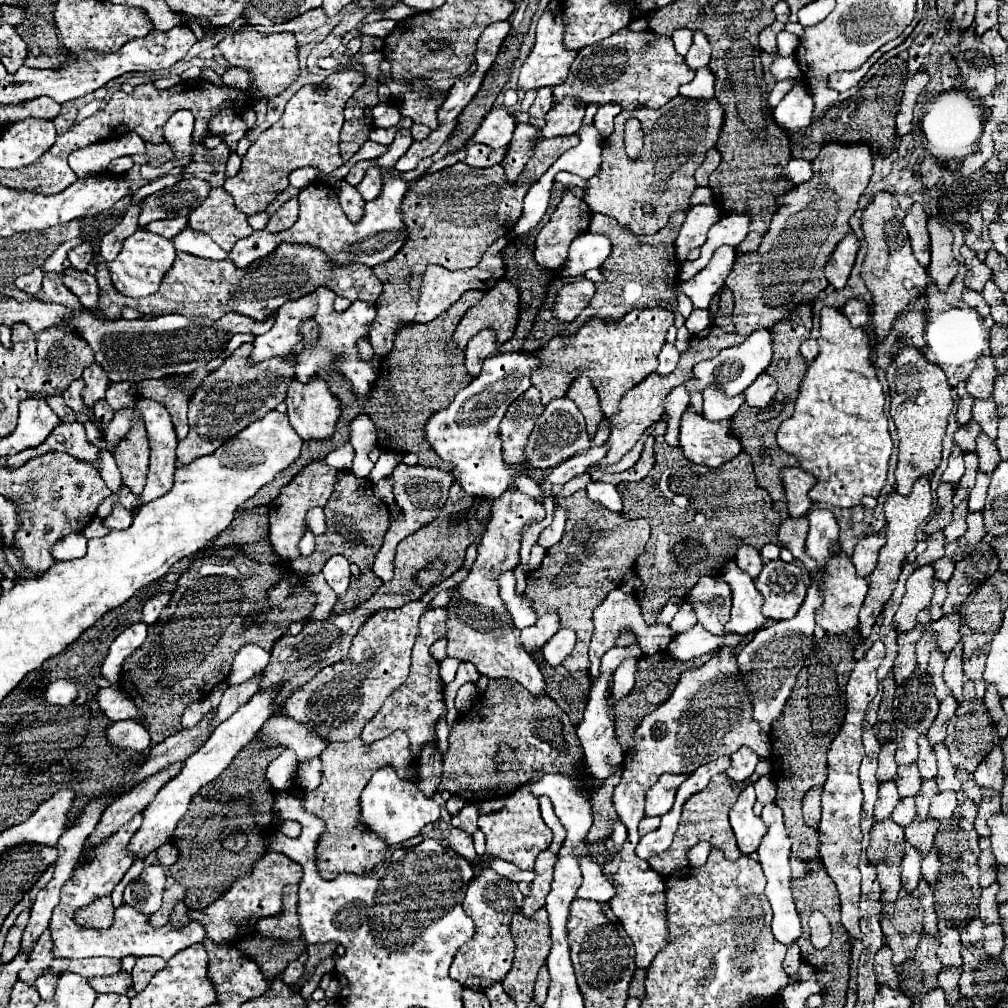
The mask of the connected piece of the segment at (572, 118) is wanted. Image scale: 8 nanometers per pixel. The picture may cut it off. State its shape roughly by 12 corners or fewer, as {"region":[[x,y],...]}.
{"region":[[556,102],[546,114],[542,136],[576,134],[584,118],[582,102]]}

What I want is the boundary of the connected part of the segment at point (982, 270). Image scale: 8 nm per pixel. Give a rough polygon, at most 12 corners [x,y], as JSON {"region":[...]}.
{"region":[[968,246],[960,254],[968,268],[966,286],[980,292],[992,270]]}

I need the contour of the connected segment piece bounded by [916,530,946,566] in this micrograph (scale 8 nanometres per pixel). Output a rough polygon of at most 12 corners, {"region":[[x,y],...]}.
{"region":[[942,530],[930,534],[926,552],[916,558],[918,566],[932,564],[944,556]]}

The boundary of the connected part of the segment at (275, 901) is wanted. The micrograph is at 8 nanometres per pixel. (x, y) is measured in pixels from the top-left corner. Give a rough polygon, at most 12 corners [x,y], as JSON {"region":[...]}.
{"region":[[268,852],[208,908],[174,906],[214,942],[236,942],[282,910],[282,888],[302,866]]}

